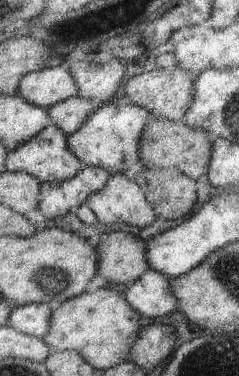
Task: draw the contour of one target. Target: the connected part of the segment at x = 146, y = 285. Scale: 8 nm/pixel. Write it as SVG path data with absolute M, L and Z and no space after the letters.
M151 268L126 289L123 297L135 311L155 321L179 311L170 279Z

